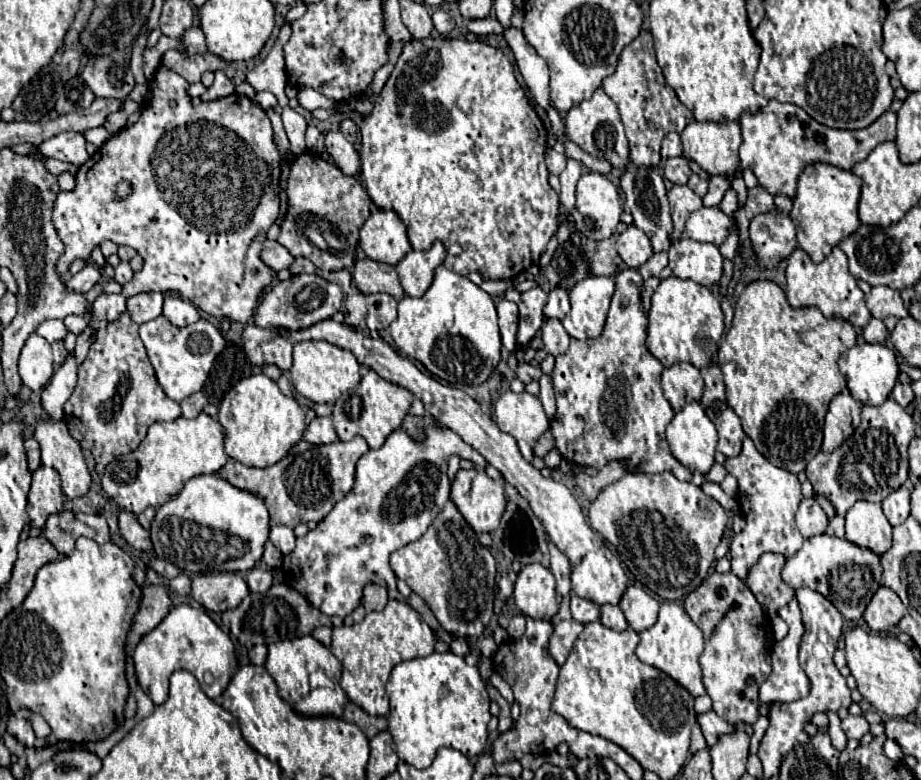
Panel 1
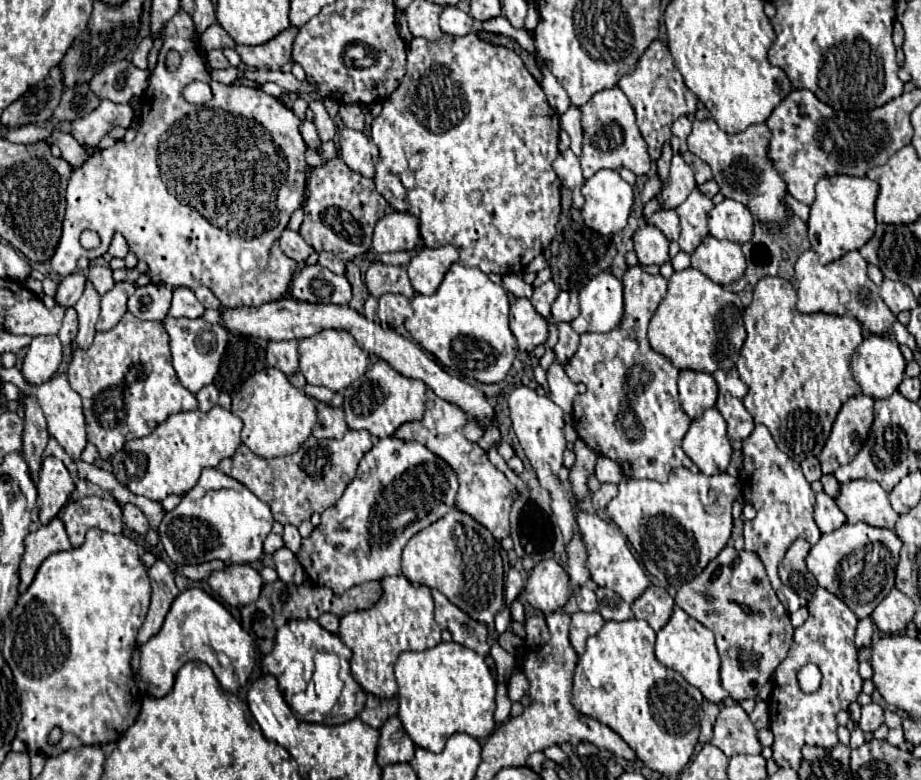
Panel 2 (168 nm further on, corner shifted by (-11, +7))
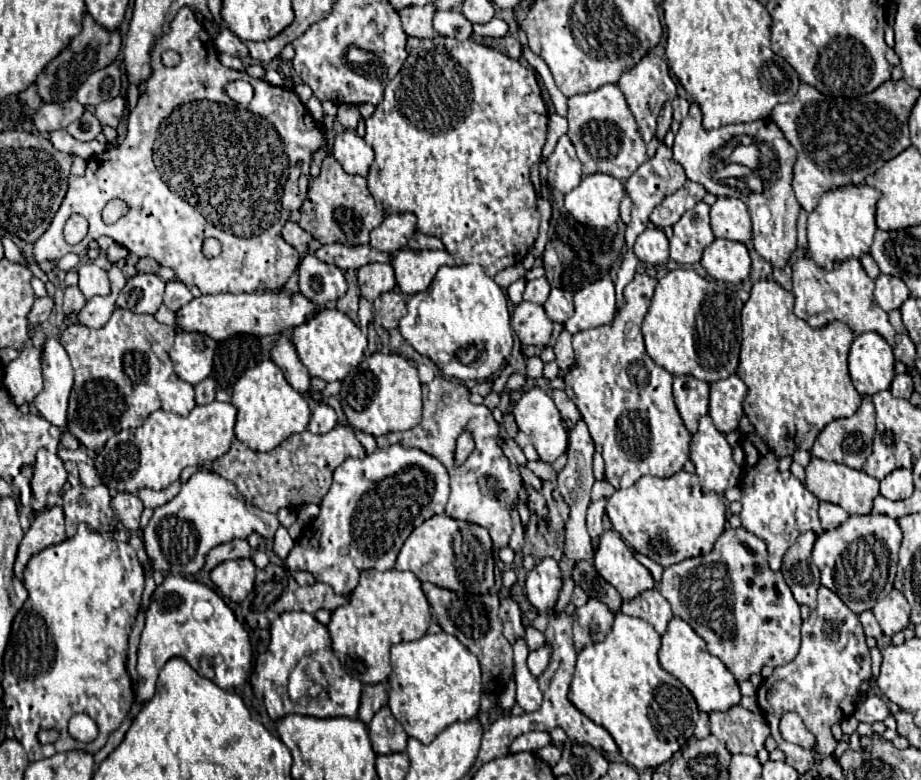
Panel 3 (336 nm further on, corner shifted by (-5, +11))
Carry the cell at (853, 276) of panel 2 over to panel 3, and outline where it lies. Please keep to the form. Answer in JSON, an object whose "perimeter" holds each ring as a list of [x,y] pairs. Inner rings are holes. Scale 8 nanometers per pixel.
{"perimeter":[[[809,256],[799,258],[793,264],[793,294],[795,294],[795,314],[809,322],[811,326],[825,326],[831,320],[845,322],[855,334],[877,332],[891,346],[895,346],[895,330],[889,324],[887,312],[873,298],[875,282],[861,268],[859,258],[847,258],[835,264],[833,270],[823,270],[815,266]]]}

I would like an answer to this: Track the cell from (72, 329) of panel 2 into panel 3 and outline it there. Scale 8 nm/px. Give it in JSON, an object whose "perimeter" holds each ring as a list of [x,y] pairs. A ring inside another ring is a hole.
{"perimeter":[[[69,286],[69,288],[65,288],[63,314],[65,314],[65,316],[69,316],[69,314],[77,314],[83,306],[85,306],[85,298],[83,298],[83,294],[79,292],[79,288],[77,288],[77,286]]]}

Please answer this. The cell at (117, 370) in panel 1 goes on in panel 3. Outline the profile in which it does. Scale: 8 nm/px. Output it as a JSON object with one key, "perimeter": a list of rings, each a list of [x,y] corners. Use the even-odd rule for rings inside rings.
{"perimeter":[[[115,308],[111,320],[103,328],[85,328],[83,324],[71,324],[61,334],[61,344],[67,350],[73,370],[75,384],[69,396],[67,412],[67,430],[81,442],[89,452],[99,452],[105,442],[121,430],[139,428],[147,416],[155,410],[167,410],[181,416],[187,416],[195,406],[193,386],[183,382],[175,372],[169,358],[173,346],[175,328],[159,324],[151,314],[133,314],[123,308]]]}

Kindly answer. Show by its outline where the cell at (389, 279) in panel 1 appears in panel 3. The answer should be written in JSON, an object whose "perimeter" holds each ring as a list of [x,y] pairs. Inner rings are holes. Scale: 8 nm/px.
{"perimeter":[[[365,264],[359,268],[359,288],[361,296],[373,302],[383,292],[395,288],[395,272],[391,264]]]}

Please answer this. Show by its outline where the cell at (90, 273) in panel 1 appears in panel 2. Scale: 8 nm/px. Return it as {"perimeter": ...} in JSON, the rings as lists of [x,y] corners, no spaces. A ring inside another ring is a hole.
{"perimeter":[[[75,272],[75,274],[71,274],[71,276],[67,276],[67,278],[63,278],[61,280],[61,284],[59,284],[59,290],[57,290],[57,294],[55,294],[55,302],[59,304],[59,306],[63,306],[63,308],[69,308],[69,306],[75,306],[75,302],[81,298],[81,294],[83,294],[83,288],[85,288],[85,274],[81,274],[81,272]]]}

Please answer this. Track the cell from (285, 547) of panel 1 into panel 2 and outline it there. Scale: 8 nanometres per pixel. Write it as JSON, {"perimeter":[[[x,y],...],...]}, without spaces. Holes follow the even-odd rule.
{"perimeter":[[[287,524],[287,526],[285,526],[285,532],[283,532],[283,542],[285,542],[285,546],[287,546],[293,554],[297,554],[299,548],[301,548],[301,536],[299,536],[299,530],[297,530],[295,526]]]}

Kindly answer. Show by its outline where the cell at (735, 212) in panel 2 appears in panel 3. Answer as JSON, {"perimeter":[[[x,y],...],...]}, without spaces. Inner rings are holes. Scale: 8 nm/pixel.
{"perimeter":[[[717,198],[711,206],[711,228],[717,238],[751,244],[751,220],[739,198]]]}

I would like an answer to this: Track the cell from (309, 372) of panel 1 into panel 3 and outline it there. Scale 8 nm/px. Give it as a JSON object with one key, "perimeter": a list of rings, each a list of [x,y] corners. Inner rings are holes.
{"perimeter":[[[325,308],[307,324],[293,328],[291,340],[309,376],[321,378],[325,382],[343,380],[353,368],[359,366],[359,362],[365,358],[365,348],[367,348],[367,336],[351,322],[349,316],[341,314],[335,308]]]}

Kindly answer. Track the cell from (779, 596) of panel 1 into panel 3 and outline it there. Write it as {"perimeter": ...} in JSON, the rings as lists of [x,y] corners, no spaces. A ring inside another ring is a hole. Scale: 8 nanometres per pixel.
{"perimeter":[[[803,532],[795,540],[795,544],[789,546],[787,554],[783,556],[783,566],[781,566],[781,574],[785,576],[785,582],[789,584],[795,600],[809,608],[815,608],[817,604],[815,596],[819,588],[819,578],[813,576],[811,558],[809,558],[815,538],[817,536],[813,532]]]}

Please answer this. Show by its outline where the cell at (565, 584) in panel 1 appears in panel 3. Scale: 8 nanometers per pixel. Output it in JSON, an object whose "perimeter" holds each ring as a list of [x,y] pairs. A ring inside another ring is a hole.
{"perimeter":[[[533,388],[513,404],[513,416],[523,434],[529,436],[539,460],[555,462],[567,450],[563,420],[545,390]]]}

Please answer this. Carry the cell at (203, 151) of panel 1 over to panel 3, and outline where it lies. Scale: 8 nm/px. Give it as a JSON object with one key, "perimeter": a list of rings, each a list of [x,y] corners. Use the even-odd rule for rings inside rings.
{"perimeter":[[[189,6],[177,12],[169,32],[157,40],[151,60],[153,76],[145,82],[145,92],[139,96],[137,106],[129,114],[127,138],[115,148],[91,156],[83,176],[69,176],[69,188],[63,204],[49,230],[35,242],[33,260],[51,260],[57,266],[67,252],[81,256],[87,252],[91,240],[109,236],[131,254],[139,258],[149,256],[161,266],[171,268],[177,280],[187,286],[197,286],[201,294],[283,288],[297,270],[301,256],[281,238],[281,228],[289,220],[291,210],[299,210],[307,196],[311,152],[323,144],[325,134],[317,128],[313,118],[309,124],[311,114],[305,106],[301,106],[295,92],[269,86],[265,80],[255,80],[245,72],[225,68],[217,58],[213,38],[195,20]],[[165,50],[179,52],[181,62],[175,68],[165,68],[161,64],[161,54]],[[231,80],[247,80],[255,88],[255,96],[249,106],[239,106],[225,94],[225,84]],[[115,198],[123,200],[129,210],[121,216],[121,220],[107,226],[101,220],[101,210]],[[71,214],[81,214],[89,222],[89,234],[77,246],[69,246],[63,238],[63,228]],[[207,238],[217,238],[221,242],[221,254],[217,258],[207,258],[203,254],[203,242]]]}

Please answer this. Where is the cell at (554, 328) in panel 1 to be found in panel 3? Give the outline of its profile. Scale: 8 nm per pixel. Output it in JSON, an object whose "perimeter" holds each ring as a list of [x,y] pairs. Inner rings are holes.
{"perimeter":[[[563,328],[561,334],[559,334],[559,338],[557,338],[557,342],[555,342],[555,346],[553,346],[553,350],[555,350],[555,362],[557,362],[557,366],[561,370],[567,370],[575,362],[573,348],[571,348],[571,338],[573,336]]]}

